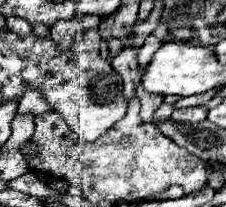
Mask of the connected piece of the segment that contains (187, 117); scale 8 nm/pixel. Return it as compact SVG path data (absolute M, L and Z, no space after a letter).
M194 105L194 107L184 107L184 109L174 109L172 119L174 121L184 121L184 123L198 123L206 119L208 109L204 105Z

